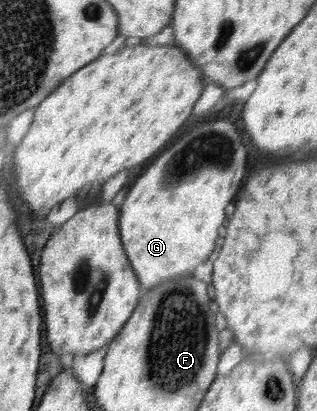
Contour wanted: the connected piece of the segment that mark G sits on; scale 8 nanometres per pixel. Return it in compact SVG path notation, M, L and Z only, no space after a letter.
M222 118L222 120L214 120L214 122L208 122L208 124L202 124L202 126L194 128L194 130L188 132L186 136L182 136L174 146L168 148L168 152L162 152L162 154L144 170L144 174L142 174L138 180L136 180L136 176L138 176L138 172L135 174L134 184L130 187L124 203L118 206L118 226L126 256L137 276L139 285L144 288L144 291L148 291L156 288L160 282L164 282L169 278L193 275L198 264L206 262L206 258L214 252L214 248L216 248L216 238L218 238L218 230L220 230L220 226L222 226L224 220L226 220L226 218L224 218L224 216L226 216L226 214L224 214L224 212L226 212L226 206L234 200L234 196L236 196L236 192L240 190L242 180L244 180L244 176L246 176L246 148L244 148L244 144L242 144L240 136L236 134L234 124L230 124L230 122L224 120L224 118Z

